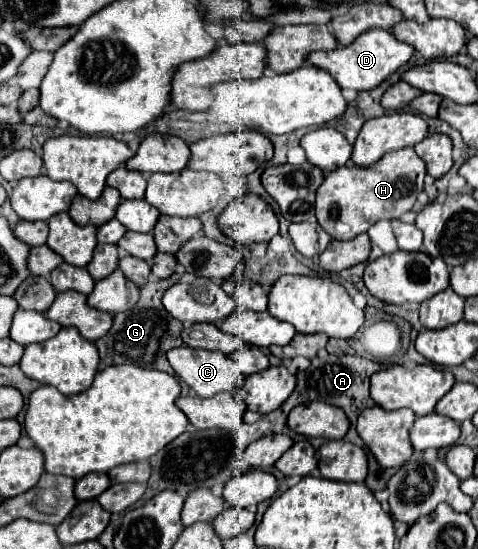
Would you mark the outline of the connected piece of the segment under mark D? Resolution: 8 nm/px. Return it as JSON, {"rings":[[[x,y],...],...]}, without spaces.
{"rings":[[[371,29],[367,33],[361,33],[351,45],[337,47],[333,51],[315,51],[307,55],[305,63],[319,67],[337,81],[341,89],[353,89],[353,91],[369,91],[377,87],[383,79],[387,79],[393,71],[397,71],[401,65],[405,65],[413,55],[413,47],[407,43],[397,41],[389,31],[385,29]]]}

